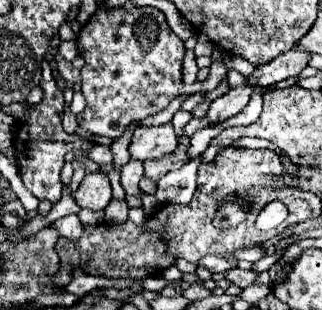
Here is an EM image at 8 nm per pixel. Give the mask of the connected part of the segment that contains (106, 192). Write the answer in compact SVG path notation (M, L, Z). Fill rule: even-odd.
M101 172L87 174L79 190L73 192L73 198L81 208L105 210L105 206L111 202L111 184L107 174L101 174Z

